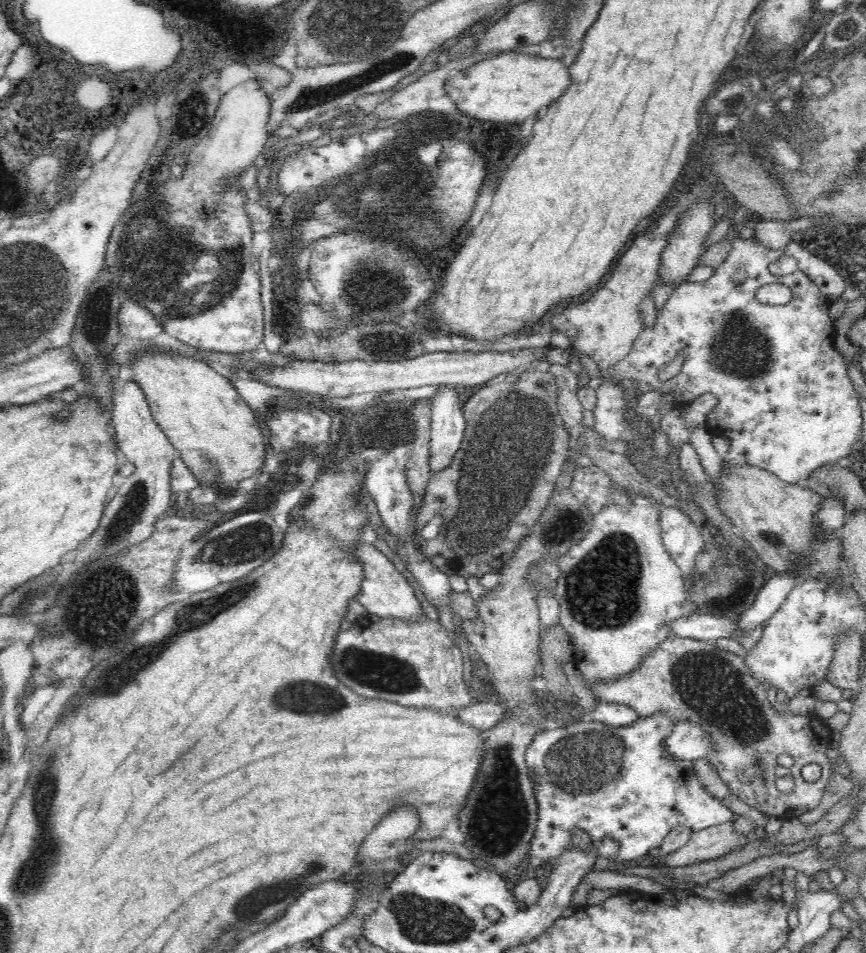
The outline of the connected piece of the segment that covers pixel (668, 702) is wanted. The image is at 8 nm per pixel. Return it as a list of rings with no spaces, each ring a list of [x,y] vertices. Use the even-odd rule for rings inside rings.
[[[670,636],[650,656],[646,656],[646,660],[642,660],[636,672],[614,678],[610,682],[595,682],[592,686],[586,683],[585,685],[597,700],[622,704],[632,708],[639,716],[648,718],[661,712],[661,714],[669,714],[676,723],[688,720],[693,724],[702,725],[704,731],[708,731],[712,739],[712,750],[706,756],[708,762],[713,764],[714,769],[718,771],[718,775],[733,794],[746,802],[748,806],[768,816],[774,814],[783,819],[797,819],[804,812],[816,808],[839,763],[839,761],[832,763],[826,757],[825,752],[829,748],[833,735],[831,728],[826,725],[826,720],[812,713],[807,716],[794,715],[788,710],[780,715],[768,701],[764,685],[760,685],[752,677],[750,669],[744,665],[744,657],[720,650],[713,642]],[[780,754],[789,754],[795,762],[792,767],[795,791],[787,794],[780,792],[776,787],[776,766],[778,766]],[[757,758],[761,758],[759,765],[756,763]],[[812,762],[822,767],[822,776],[817,782],[810,784],[802,778],[801,769]]]

